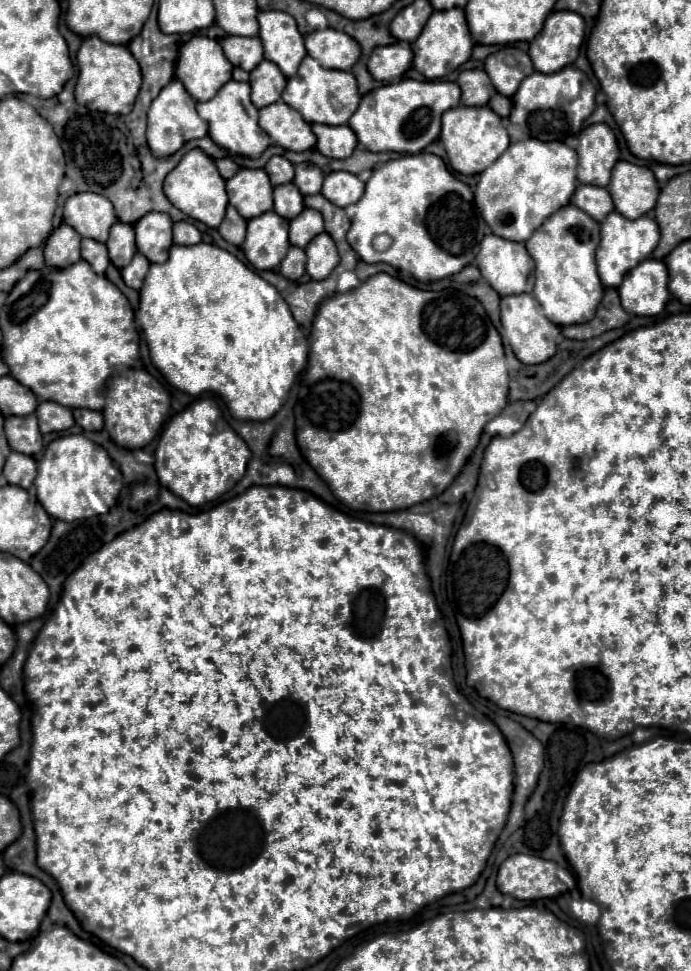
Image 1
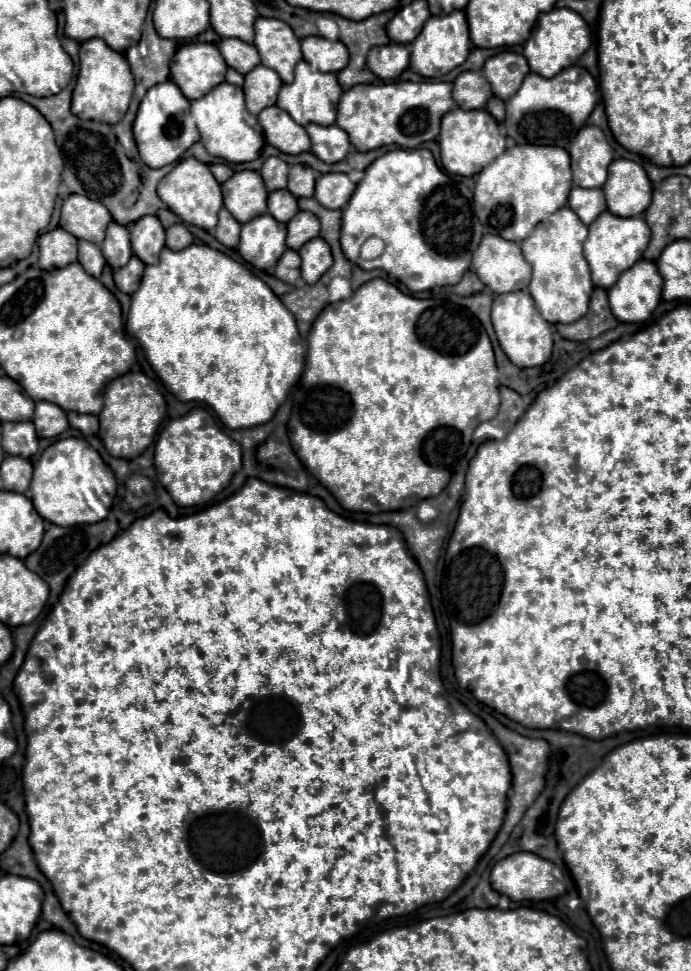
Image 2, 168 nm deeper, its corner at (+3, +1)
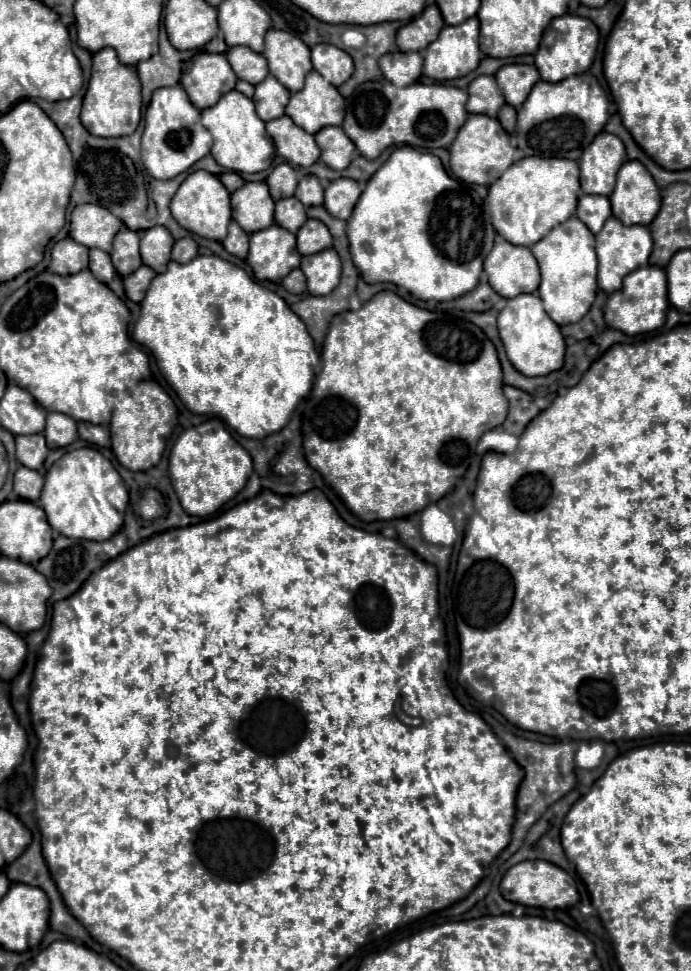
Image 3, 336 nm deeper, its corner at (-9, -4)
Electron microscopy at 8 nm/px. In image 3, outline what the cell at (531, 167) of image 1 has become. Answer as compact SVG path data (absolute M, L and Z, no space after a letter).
M522 158L514 162L488 190L488 206L496 232L516 246L540 242L554 226L576 212L580 196L580 168L568 158Z

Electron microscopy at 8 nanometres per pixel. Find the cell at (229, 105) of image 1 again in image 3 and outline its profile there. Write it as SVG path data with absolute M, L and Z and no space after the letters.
M232 90L224 94L216 106L202 110L202 124L210 130L214 138L214 146L212 146L214 160L226 170L254 174L270 168L274 156L272 138L266 132L266 124L256 116L254 102L242 92Z

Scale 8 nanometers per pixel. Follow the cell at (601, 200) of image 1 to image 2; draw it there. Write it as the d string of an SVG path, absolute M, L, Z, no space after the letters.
M574 187L568 197L568 207L576 211L580 221L584 225L590 225L596 215L606 211L606 201L602 189L584 189L584 187Z

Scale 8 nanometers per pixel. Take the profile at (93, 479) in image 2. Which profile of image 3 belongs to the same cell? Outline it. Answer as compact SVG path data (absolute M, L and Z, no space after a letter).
M84 446L66 452L60 460L52 464L46 474L40 506L48 516L48 524L60 534L68 538L108 540L120 530L124 522L128 490L112 462L104 458L96 448Z

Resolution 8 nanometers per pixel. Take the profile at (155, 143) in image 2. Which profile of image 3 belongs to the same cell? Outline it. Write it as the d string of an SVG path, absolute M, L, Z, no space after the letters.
M182 86L158 88L152 94L152 102L146 110L148 120L144 124L144 134L141 138L141 158L144 168L152 178L170 180L180 172L188 170L194 162L206 155L212 156L214 138L202 126L202 110L198 110Z

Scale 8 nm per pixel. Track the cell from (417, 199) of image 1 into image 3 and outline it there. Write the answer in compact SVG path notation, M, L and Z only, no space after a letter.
M402 146L368 180L352 216L348 218L348 240L354 266L368 284L392 282L406 288L418 300L454 300L476 288L482 272L482 210L472 200L472 188L450 178L434 154Z

